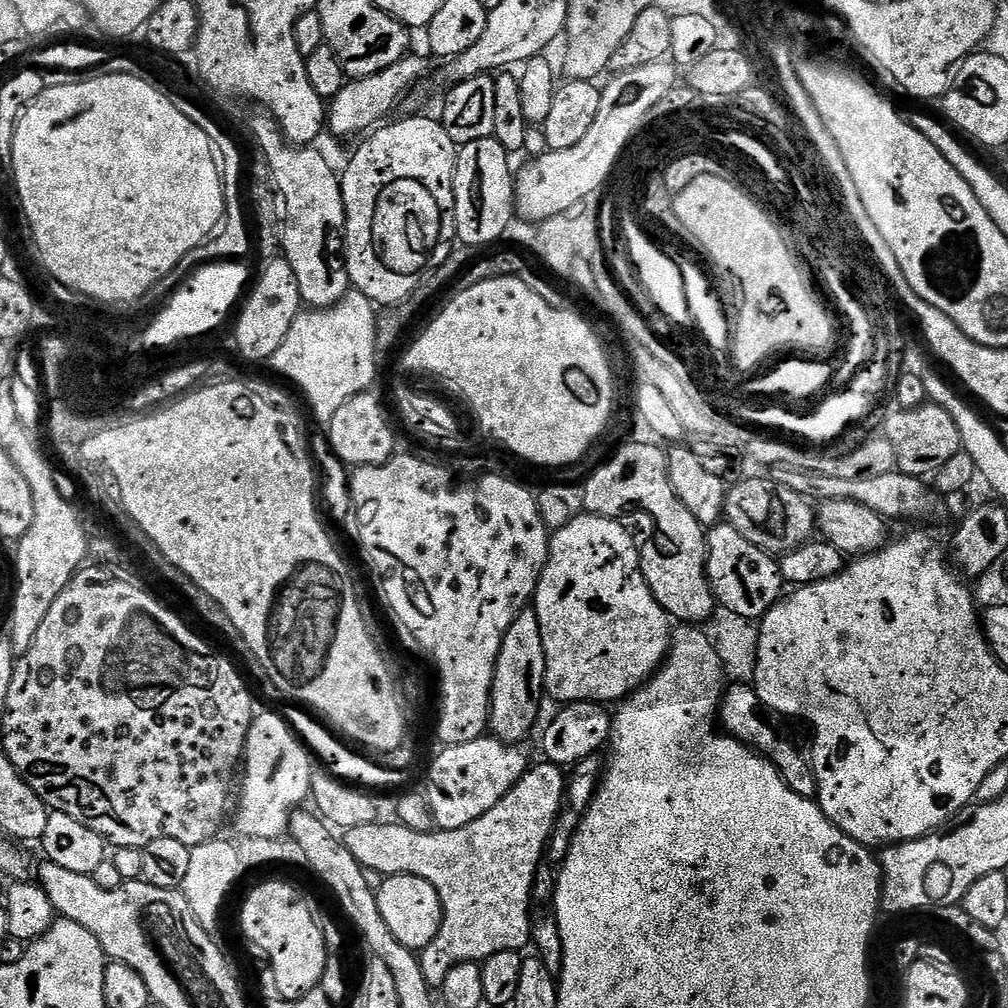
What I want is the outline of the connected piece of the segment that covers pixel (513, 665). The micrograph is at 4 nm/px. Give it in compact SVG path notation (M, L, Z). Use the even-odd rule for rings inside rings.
M525 606L514 618L514 622L510 626L510 630L506 630L506 634L502 638L502 646L498 650L498 658L496 659L496 669L494 670L494 678L492 679L492 701L488 703L488 728L491 735L498 740L503 740L505 744L520 744L532 732L532 727L536 724L536 719L540 716L540 703L546 700L544 690L544 675L546 674L546 654L542 650L542 626L538 626L538 614L535 607Z

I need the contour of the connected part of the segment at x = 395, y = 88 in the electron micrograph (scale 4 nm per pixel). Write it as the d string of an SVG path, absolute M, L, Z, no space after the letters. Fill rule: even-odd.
M409 54L394 62L394 66L386 66L386 70L378 74L370 74L361 80L349 79L343 90L327 105L327 131L332 131L336 136L356 136L359 132L367 133L375 129L391 117L388 115L395 110L396 103L415 86L416 80L422 79L427 72L427 62L420 56Z

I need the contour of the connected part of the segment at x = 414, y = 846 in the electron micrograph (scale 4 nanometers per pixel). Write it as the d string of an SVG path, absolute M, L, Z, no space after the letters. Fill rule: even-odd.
M533 763L529 767L528 773L513 786L510 794L506 794L506 798L502 798L502 802L498 802L498 806L494 806L494 810L490 810L486 814L482 814L482 818L470 822L470 826L462 826L458 830L429 830L419 832L418 830L410 830L405 824L399 822L391 822L392 824L377 822L370 826L354 826L343 833L342 843L350 850L350 854L354 854L354 858L358 858L358 862L369 873L375 874L377 872L377 877L380 878L385 876L413 876L414 878L422 878L426 882L430 882L430 886L434 886L434 890L438 890L438 898L444 911L444 921L440 923L440 933L424 947L418 956L420 965L422 966L422 974L426 974L426 982L428 984L439 986L442 982L446 982L446 974L450 974L450 970L454 970L454 966L458 966L462 962L482 962L499 952L520 952L524 950L524 947L529 947L534 923L532 887L536 881L536 871L538 870L540 861L544 859L544 851L548 848L548 839L552 837L552 831L556 825L556 820L560 816L560 810L566 803L565 769L559 764L539 763Z

